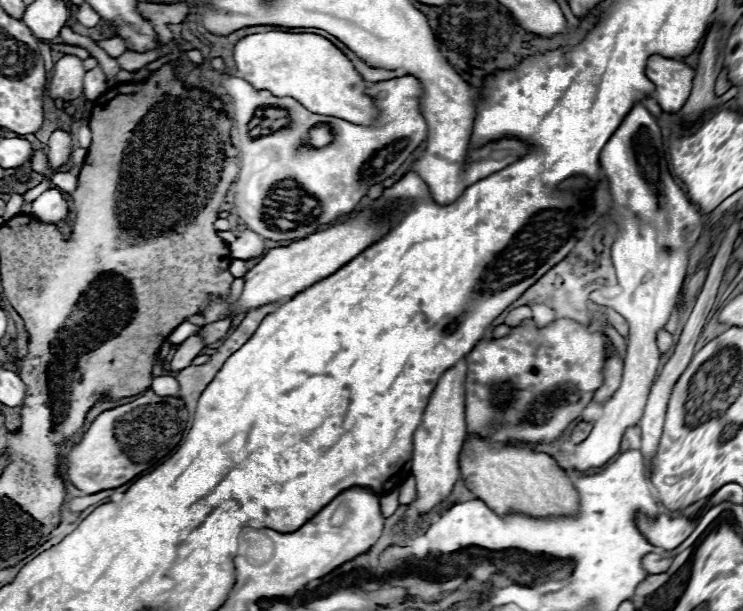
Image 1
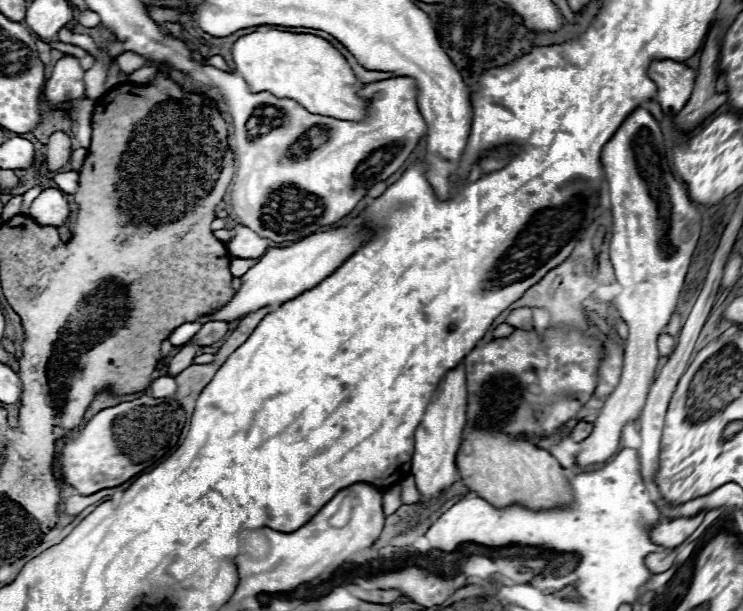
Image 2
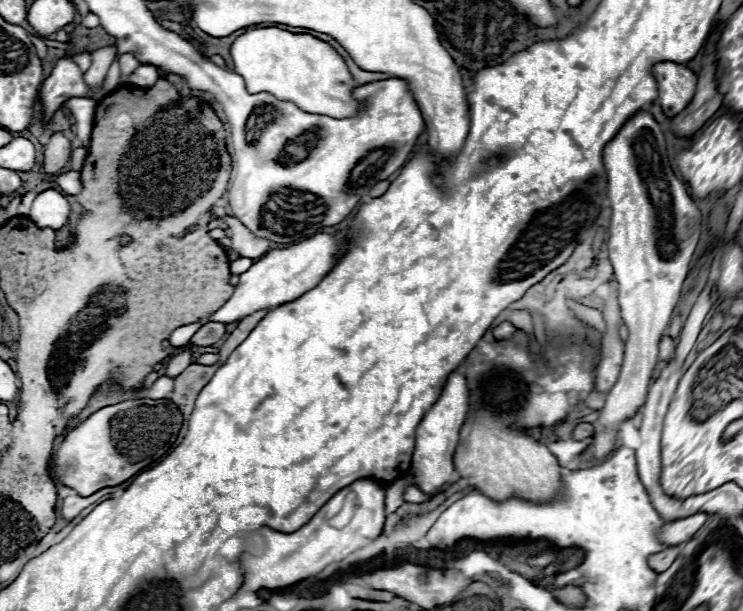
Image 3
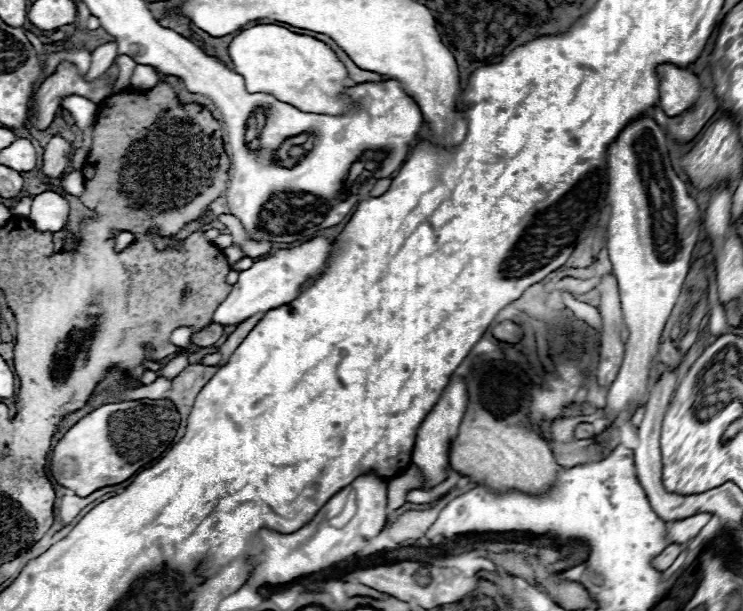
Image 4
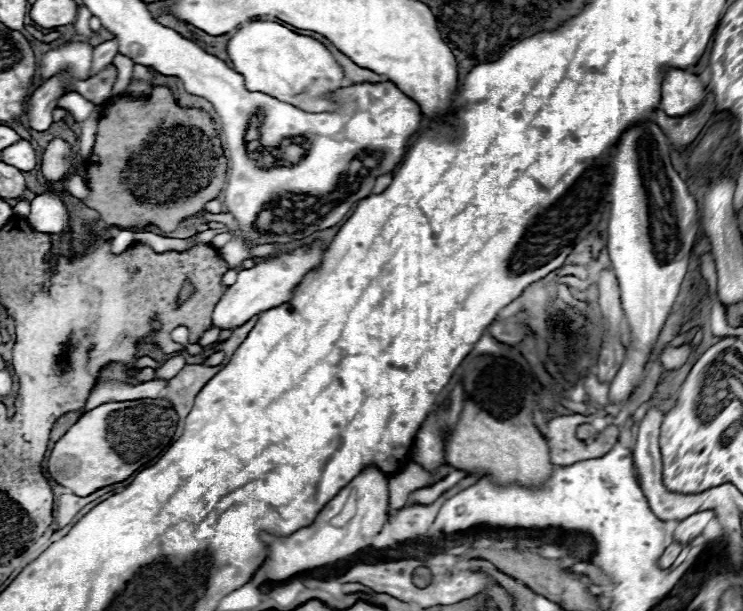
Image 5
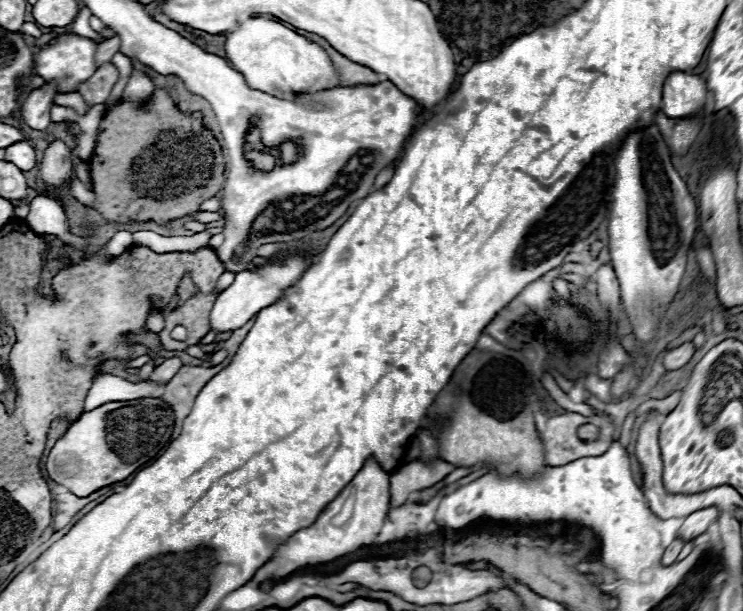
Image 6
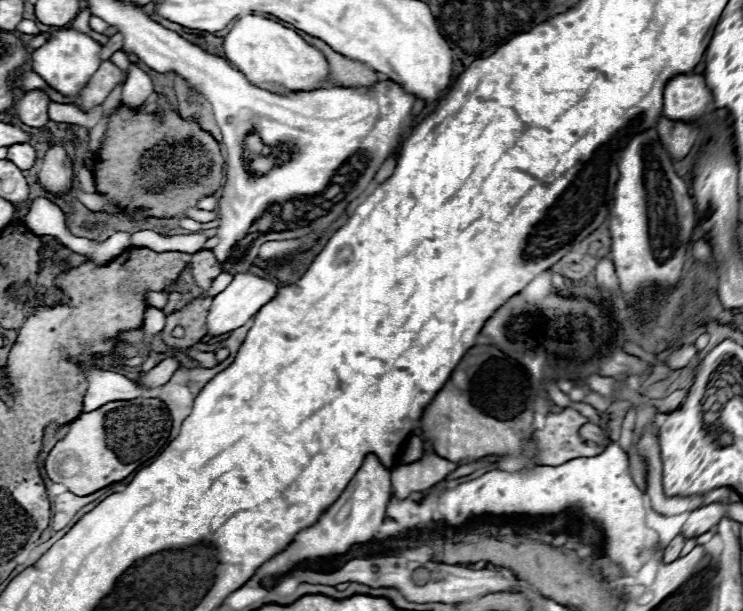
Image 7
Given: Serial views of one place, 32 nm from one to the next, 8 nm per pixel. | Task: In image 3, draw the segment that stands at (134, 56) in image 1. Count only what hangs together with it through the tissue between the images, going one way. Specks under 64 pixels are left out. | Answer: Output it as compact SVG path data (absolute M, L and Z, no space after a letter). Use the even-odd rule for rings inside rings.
M120 54L116 60L118 60L120 70L122 70L122 76L120 76L120 82L116 88L124 88L124 86L128 86L128 78L140 66L140 62L132 54Z

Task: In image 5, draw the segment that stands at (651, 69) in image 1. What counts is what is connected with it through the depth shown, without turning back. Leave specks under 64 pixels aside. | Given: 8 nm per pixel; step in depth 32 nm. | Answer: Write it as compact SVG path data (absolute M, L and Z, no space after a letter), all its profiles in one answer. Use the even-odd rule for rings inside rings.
M668 70L662 82L662 102L660 108L672 116L678 118L680 114L690 114L704 102L706 90L702 80L696 74L690 74L686 70Z

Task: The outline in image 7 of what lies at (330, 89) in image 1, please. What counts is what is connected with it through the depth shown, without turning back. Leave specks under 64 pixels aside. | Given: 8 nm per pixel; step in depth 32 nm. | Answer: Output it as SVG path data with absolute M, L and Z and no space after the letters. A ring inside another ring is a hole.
M244 16L236 20L224 36L224 54L252 84L272 92L316 90L316 84L328 78L328 62L320 50L306 44L294 30L262 16Z

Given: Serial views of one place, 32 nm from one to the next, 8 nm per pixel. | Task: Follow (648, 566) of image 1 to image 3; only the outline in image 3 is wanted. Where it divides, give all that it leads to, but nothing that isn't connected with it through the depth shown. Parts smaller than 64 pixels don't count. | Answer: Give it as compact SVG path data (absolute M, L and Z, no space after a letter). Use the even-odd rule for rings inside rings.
M668 546L666 550L662 550L662 552L654 554L654 556L650 556L648 564L650 564L652 570L664 572L664 570L670 568L670 564L678 558L678 554L680 554L680 546Z

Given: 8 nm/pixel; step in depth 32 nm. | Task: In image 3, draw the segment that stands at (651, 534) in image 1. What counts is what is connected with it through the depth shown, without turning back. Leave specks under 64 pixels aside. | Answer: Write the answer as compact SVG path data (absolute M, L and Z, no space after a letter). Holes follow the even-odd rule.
M700 512L700 514L694 514L694 516L682 518L682 520L666 522L662 532L660 532L660 540L666 546L676 546L676 544L688 542L706 524L706 520L708 520L708 514Z

